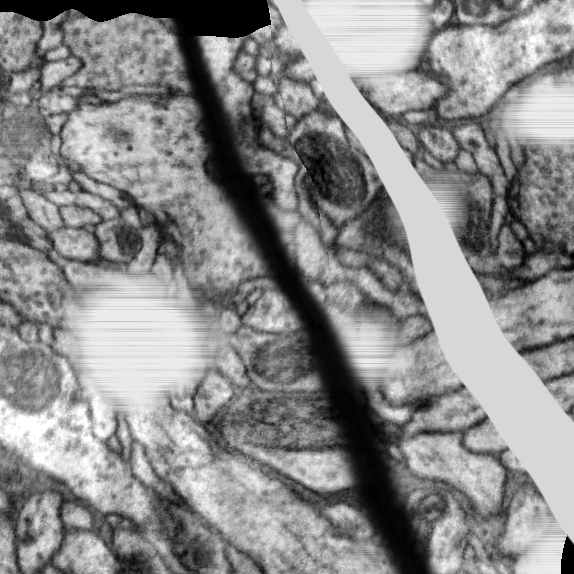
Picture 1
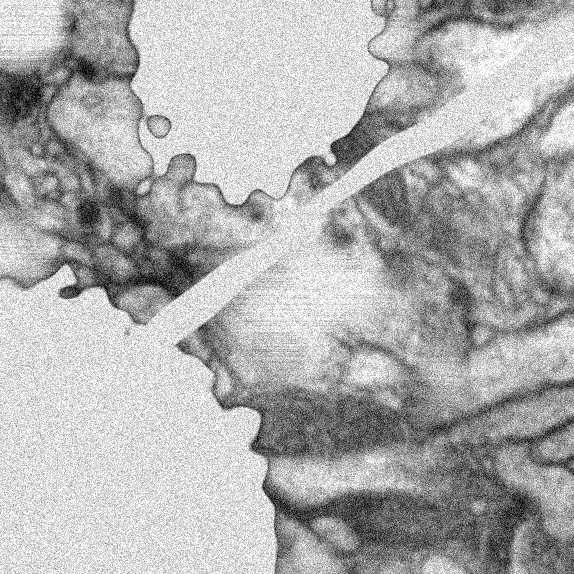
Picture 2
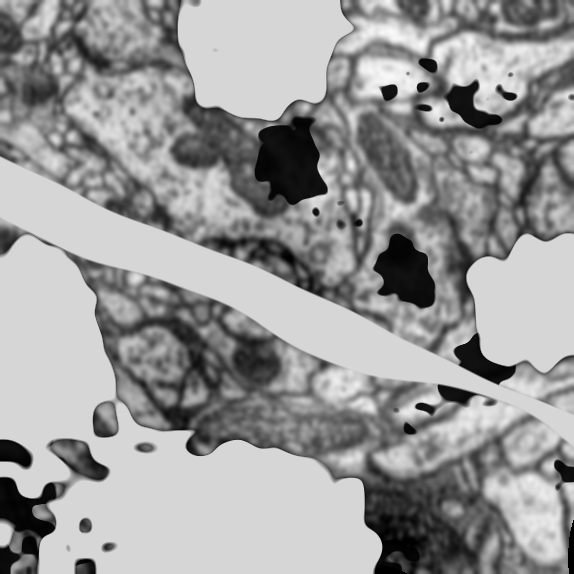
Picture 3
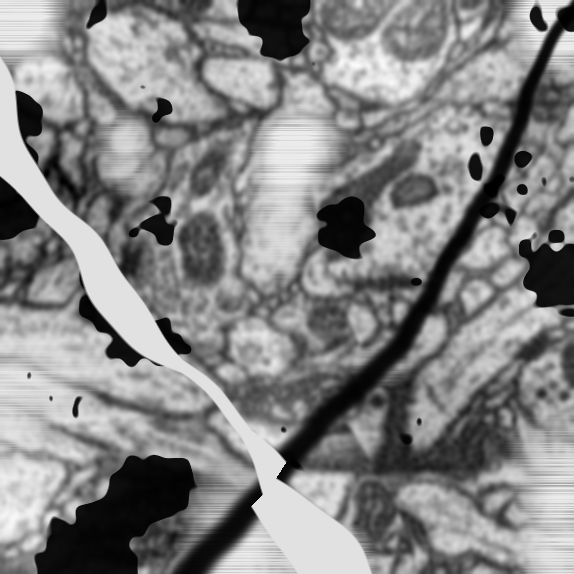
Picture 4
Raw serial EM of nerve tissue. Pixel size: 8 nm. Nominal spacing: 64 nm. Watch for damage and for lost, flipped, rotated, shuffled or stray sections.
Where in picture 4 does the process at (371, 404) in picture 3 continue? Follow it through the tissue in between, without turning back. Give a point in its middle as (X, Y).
(230, 372)

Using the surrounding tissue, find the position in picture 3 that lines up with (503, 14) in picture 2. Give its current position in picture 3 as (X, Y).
(514, 22)

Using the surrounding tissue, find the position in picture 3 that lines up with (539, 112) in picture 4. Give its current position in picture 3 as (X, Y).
(45, 91)

